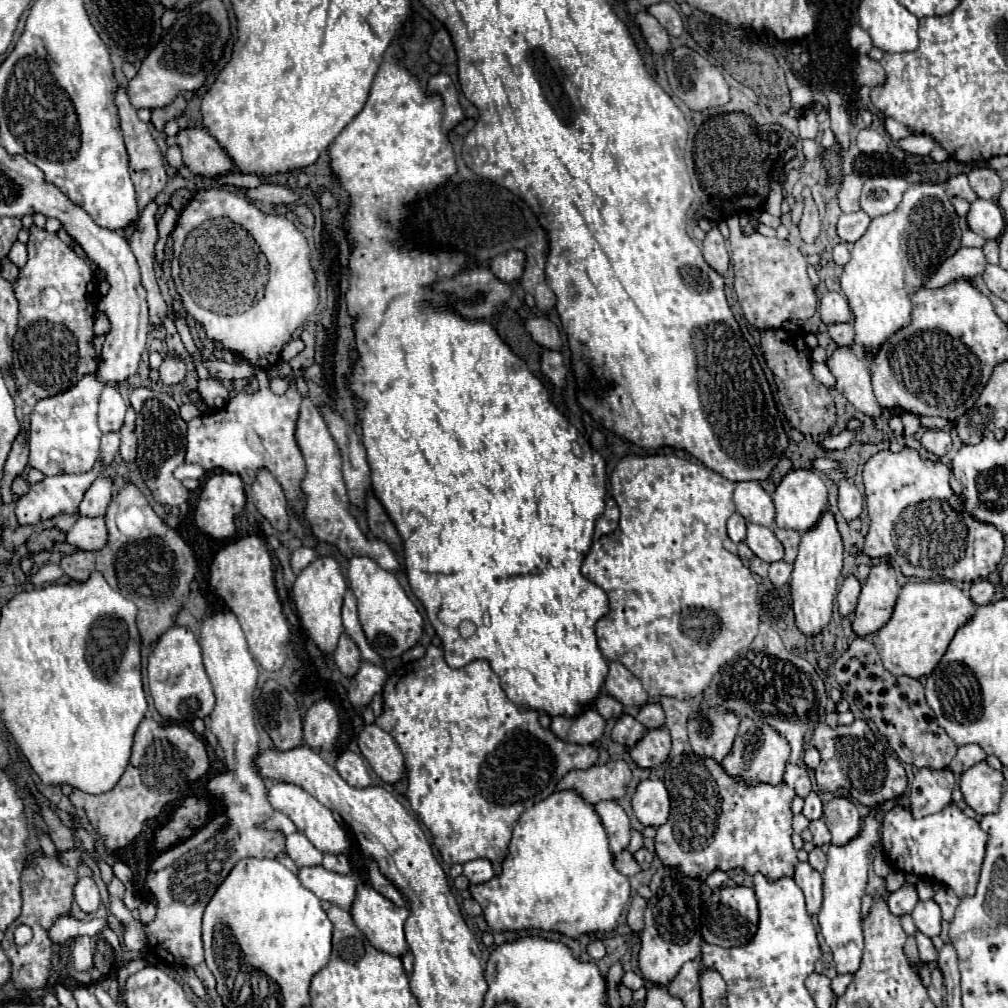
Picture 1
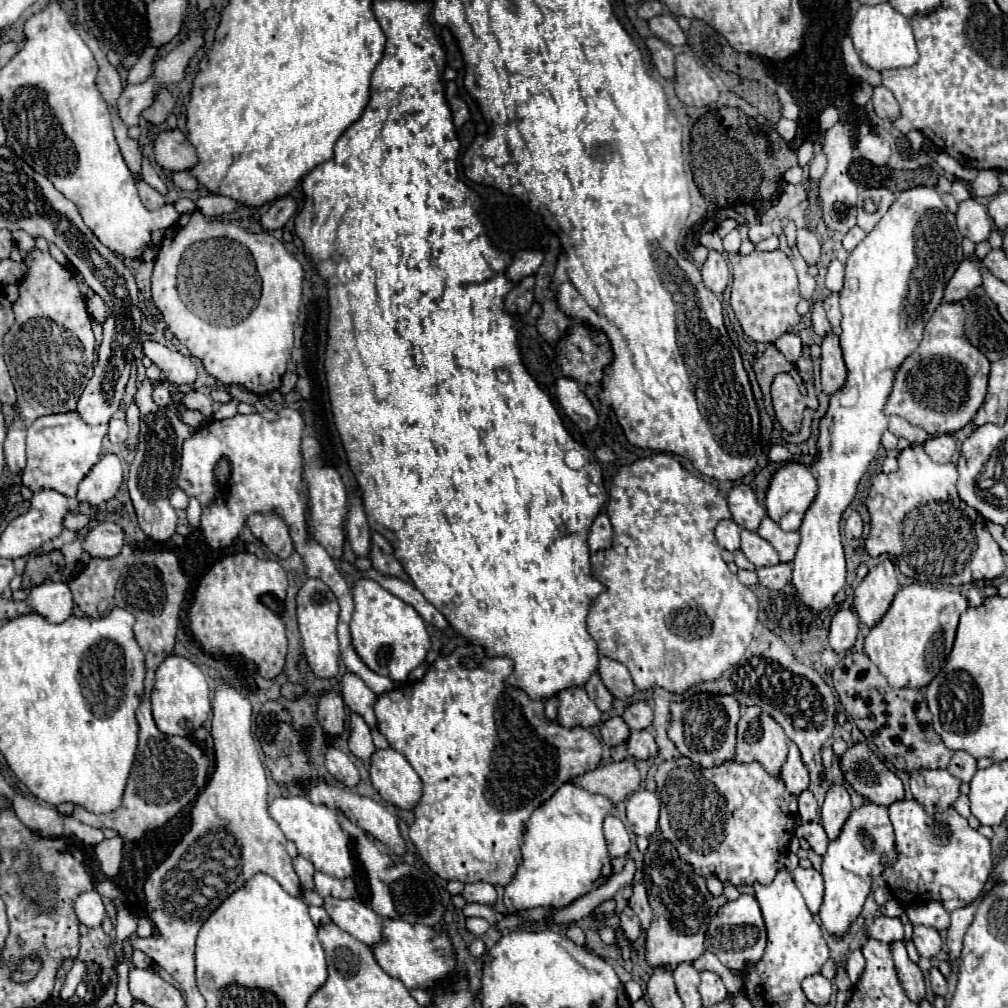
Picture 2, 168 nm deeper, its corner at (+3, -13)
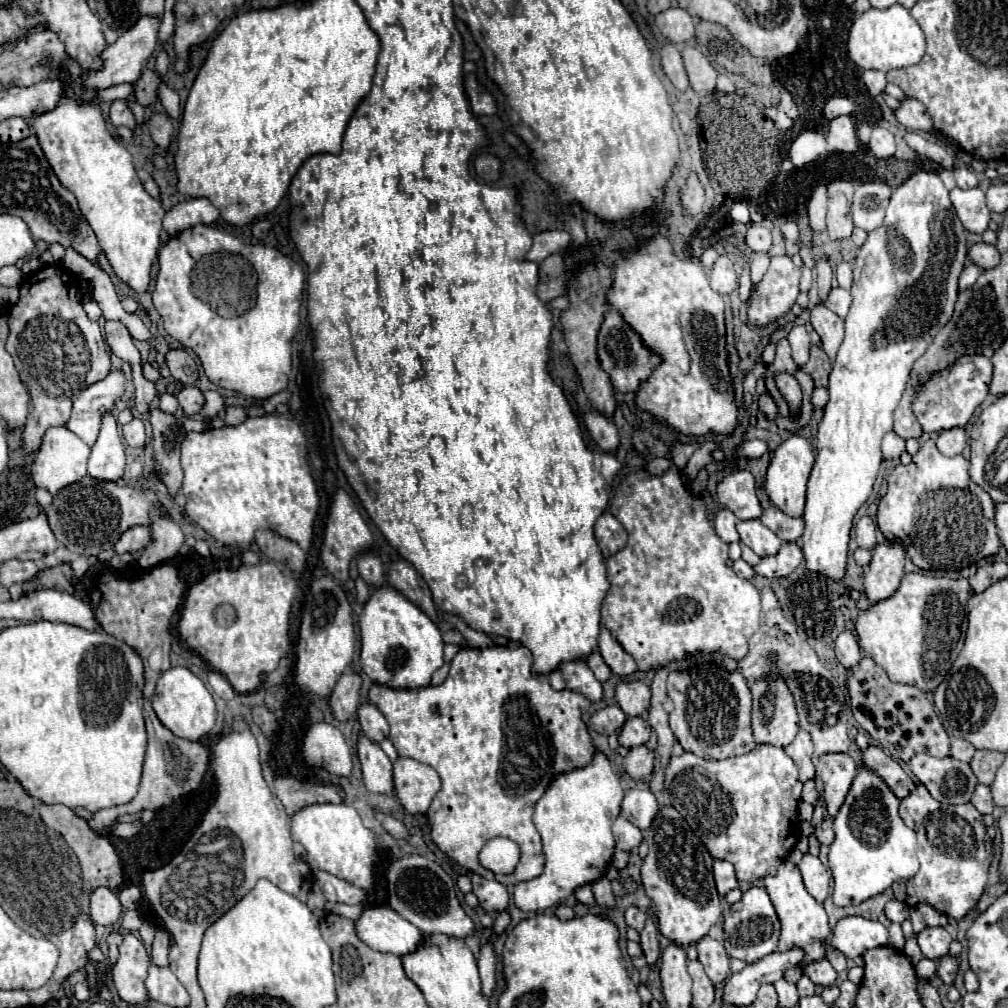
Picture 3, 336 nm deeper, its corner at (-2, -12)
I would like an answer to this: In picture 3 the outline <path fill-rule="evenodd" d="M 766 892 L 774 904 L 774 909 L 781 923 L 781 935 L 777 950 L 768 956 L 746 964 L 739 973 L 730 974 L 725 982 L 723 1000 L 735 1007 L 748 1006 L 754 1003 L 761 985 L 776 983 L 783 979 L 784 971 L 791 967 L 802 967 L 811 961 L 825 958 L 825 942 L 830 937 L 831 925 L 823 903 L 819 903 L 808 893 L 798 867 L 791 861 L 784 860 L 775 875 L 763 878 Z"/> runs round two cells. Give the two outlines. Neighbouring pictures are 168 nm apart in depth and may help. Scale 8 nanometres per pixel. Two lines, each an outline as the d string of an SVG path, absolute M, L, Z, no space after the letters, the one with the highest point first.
M784 860L775 875L763 878L766 892L774 904L774 909L781 923L781 935L777 950L787 951L792 947L802 948L806 955L803 966L811 961L825 958L825 942L830 937L831 925L823 903L819 903L808 893L798 867L791 861Z
M792 947L787 951L774 950L755 963L746 964L742 971L727 978L724 1002L735 1007L752 1005L761 985L783 979L786 969L802 967L805 955L802 948Z

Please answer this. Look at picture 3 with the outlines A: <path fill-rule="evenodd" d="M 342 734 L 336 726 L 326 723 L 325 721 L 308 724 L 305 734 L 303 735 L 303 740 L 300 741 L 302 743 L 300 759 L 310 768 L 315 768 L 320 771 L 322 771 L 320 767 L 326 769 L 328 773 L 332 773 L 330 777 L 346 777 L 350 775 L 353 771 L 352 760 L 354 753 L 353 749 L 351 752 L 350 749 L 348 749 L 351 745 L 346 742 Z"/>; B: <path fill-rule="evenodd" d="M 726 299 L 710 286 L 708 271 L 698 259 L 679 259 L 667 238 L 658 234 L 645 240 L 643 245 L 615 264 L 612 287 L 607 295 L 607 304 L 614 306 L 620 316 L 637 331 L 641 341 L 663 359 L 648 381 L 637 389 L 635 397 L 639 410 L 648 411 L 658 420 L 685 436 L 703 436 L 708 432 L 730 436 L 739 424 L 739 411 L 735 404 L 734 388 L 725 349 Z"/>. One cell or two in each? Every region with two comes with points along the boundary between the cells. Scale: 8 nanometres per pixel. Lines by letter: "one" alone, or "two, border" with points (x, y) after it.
A: one
B: one

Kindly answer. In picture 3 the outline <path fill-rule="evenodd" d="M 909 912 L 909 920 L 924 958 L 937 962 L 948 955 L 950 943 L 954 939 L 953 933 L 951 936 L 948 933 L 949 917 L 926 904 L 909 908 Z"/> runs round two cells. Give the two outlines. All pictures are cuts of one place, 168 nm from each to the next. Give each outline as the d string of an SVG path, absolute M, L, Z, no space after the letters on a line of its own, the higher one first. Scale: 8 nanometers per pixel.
M916 905L909 908L909 912L909 920L912 922L913 931L916 935L926 927L948 927L949 917L930 905Z
M926 927L916 935L924 958L933 959L937 962L937 960L948 955L950 943L954 939L953 933L950 936L948 930L950 930L948 927Z

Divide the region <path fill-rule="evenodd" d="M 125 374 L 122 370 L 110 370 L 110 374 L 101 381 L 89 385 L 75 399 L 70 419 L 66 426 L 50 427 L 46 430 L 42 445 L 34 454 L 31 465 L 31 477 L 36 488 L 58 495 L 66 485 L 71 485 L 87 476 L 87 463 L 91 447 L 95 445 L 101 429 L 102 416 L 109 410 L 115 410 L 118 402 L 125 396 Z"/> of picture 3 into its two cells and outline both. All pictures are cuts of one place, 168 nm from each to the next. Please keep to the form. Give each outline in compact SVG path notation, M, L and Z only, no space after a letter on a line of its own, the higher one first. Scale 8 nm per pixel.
M110 370L108 376L89 385L75 399L65 427L80 437L88 447L96 443L104 413L114 411L118 402L124 399L125 380L122 370Z
M65 426L50 427L46 430L42 445L38 452L34 454L31 465L31 477L36 488L49 491L53 496L58 495L66 485L71 485L87 476L87 463L90 456L91 447L88 447L80 437L72 433Z

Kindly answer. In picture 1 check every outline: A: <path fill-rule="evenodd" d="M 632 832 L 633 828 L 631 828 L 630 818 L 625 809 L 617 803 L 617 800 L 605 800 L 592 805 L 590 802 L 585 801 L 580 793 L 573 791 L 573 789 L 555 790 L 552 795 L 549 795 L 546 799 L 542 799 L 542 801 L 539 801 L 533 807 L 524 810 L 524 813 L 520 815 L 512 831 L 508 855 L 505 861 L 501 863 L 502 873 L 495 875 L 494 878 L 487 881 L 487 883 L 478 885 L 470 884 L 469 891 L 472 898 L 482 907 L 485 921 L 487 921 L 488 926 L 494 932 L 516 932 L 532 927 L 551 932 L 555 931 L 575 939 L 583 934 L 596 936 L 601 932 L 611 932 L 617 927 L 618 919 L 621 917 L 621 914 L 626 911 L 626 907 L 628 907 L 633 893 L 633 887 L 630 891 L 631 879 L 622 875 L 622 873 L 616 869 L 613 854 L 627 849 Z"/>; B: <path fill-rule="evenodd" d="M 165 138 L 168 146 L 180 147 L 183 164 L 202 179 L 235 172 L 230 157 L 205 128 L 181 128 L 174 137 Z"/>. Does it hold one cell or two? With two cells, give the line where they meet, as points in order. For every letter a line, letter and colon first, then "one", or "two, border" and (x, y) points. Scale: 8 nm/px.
A: two, border (595, 805), (594, 808), (600, 817), (608, 839), (608, 848), (613, 853)
B: one

